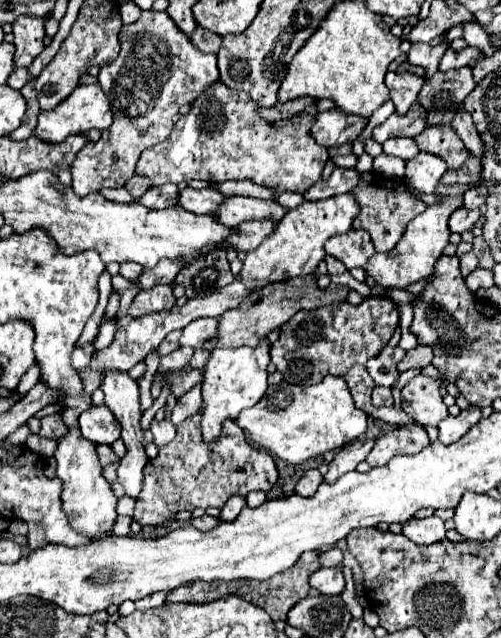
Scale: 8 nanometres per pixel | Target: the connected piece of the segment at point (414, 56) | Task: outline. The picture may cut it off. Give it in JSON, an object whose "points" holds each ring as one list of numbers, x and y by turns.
{"points":[[443,35,443,41,437,45,437,47,431,47,429,43,411,43,411,49,407,53,407,59,411,65,421,65,427,69,427,77,429,79,433,73,437,73,437,65,439,65,439,59,443,57,443,53,447,51,449,43,447,43,447,37]]}

